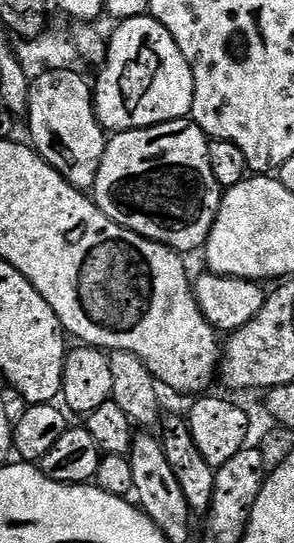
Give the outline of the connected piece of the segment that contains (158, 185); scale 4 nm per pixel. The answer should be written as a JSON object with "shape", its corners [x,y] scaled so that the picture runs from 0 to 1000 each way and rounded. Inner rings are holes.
{"shape":[[[656,219],[561,223],[500,238],[388,245],[361,263],[313,368],[354,396],[367,396],[367,403],[463,433],[500,436],[507,444],[541,444],[595,462],[684,460],[711,440],[762,354],[735,337],[735,322],[721,322],[721,300],[707,300],[711,269],[701,245]]]}

